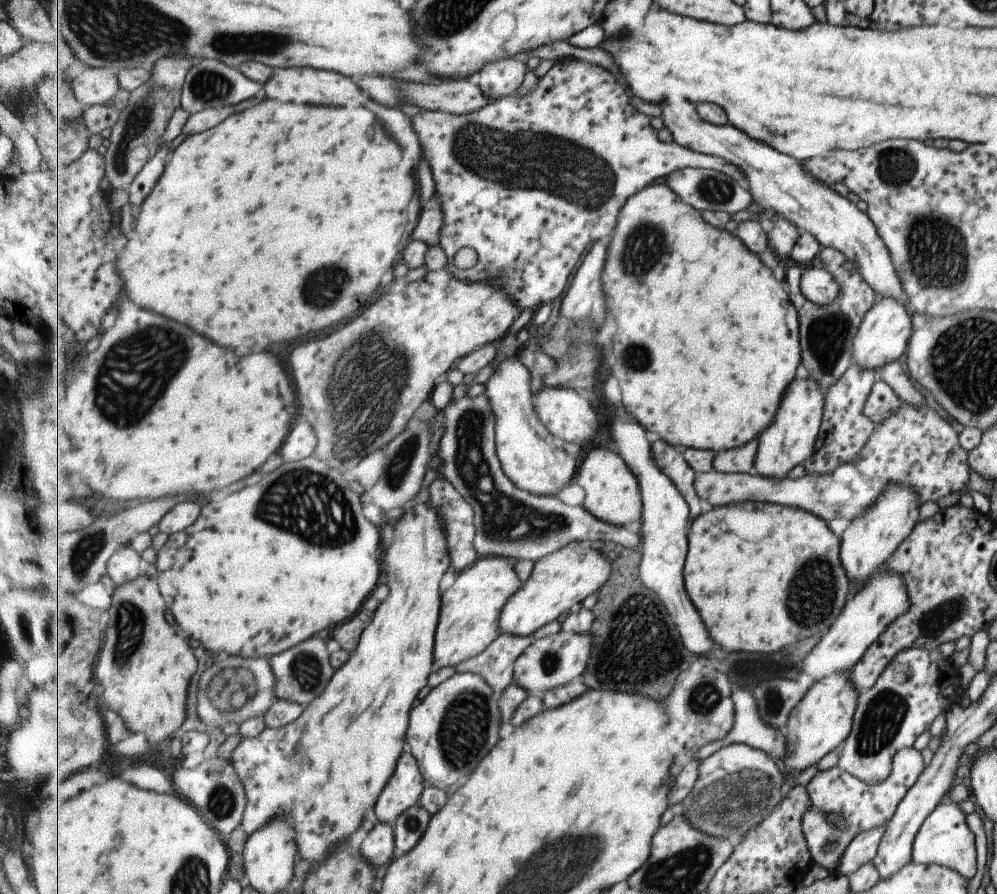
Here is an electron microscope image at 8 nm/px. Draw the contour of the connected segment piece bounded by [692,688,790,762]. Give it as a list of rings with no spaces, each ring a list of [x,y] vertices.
[[[734,688],[732,697],[736,706],[736,721],[731,729],[731,732],[723,739],[715,741],[712,744],[705,745],[701,750],[693,756],[692,760],[703,761],[709,758],[712,754],[715,754],[723,747],[732,745],[733,743],[745,743],[752,747],[764,750],[769,753],[773,758],[780,758],[783,762],[788,758],[790,752],[790,746],[788,745],[788,736],[785,728],[774,727],[771,723],[768,723],[760,713],[759,703],[756,696],[749,689]]]

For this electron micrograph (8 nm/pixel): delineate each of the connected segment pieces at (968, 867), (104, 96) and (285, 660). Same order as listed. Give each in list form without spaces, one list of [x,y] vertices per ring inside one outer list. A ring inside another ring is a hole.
[[[954,802],[939,803],[924,819],[915,833],[911,856],[915,864],[941,865],[958,872],[963,878],[971,878],[976,871],[974,834],[967,826],[966,816]]]
[[[87,66],[83,73],[71,78],[69,88],[73,89],[80,108],[83,108],[88,104],[98,105],[111,100],[121,86],[114,69]]]
[[[313,636],[309,640],[295,645],[287,652],[280,652],[278,655],[270,658],[273,672],[276,676],[276,693],[279,699],[300,703],[306,708],[308,704],[314,702],[318,696],[321,696],[333,678],[335,669],[331,666],[331,657],[327,652],[327,642],[321,640],[319,636]]]

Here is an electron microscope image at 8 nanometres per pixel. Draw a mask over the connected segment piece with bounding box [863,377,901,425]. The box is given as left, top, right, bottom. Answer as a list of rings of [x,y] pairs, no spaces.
[[[875,377],[873,390],[870,391],[863,412],[876,425],[889,418],[892,413],[896,413],[900,407],[900,402],[891,387]]]

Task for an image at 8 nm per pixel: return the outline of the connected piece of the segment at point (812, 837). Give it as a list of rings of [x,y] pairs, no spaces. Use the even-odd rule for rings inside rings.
[[[912,746],[899,749],[890,759],[890,772],[888,777],[879,784],[868,785],[858,777],[848,773],[837,765],[824,771],[817,771],[807,784],[805,790],[810,796],[810,809],[802,818],[802,827],[812,854],[813,862],[826,868],[830,874],[835,873],[834,868],[839,862],[839,857],[855,835],[871,831],[872,828],[883,827],[893,816],[896,806],[905,796],[908,788],[916,782],[917,775],[923,770],[923,759]],[[837,812],[845,818],[847,829],[839,831],[828,824],[828,813]]]

